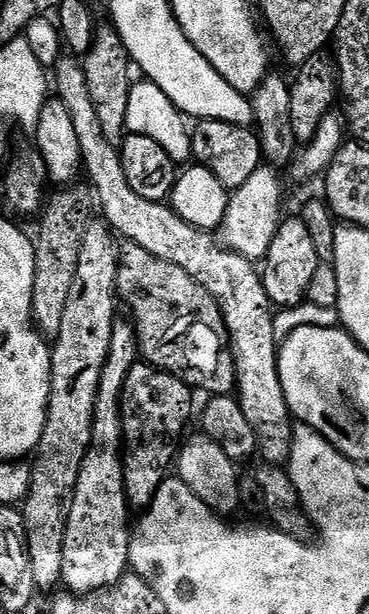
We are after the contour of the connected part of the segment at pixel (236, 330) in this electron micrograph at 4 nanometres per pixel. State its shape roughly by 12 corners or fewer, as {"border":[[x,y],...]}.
{"border":[[53,70],[116,237],[215,299],[260,449],[289,452],[275,312],[260,269],[141,198],[84,70]]}

